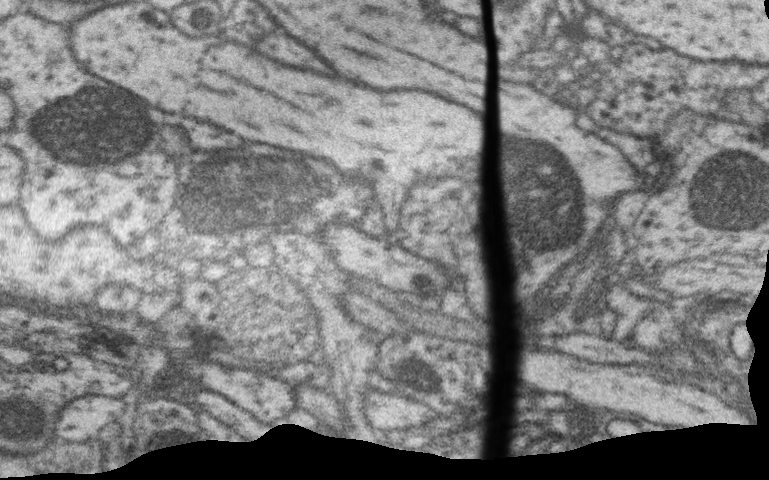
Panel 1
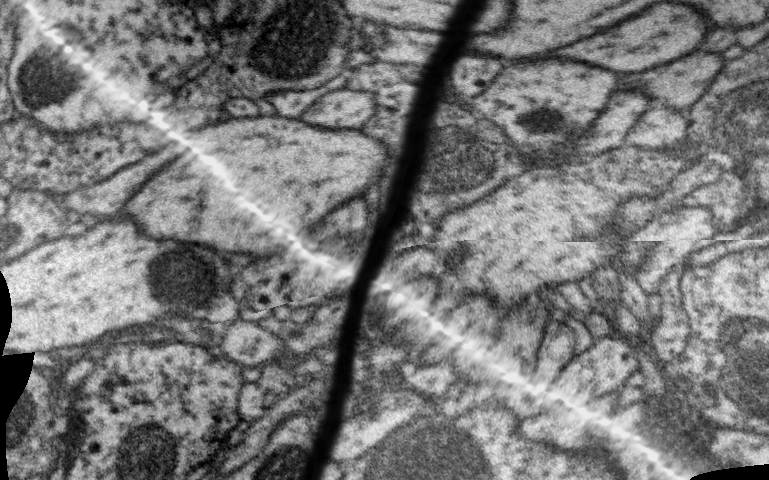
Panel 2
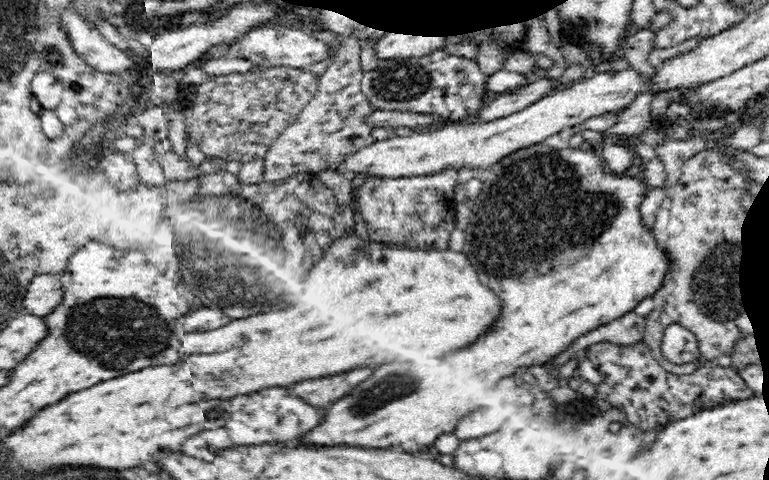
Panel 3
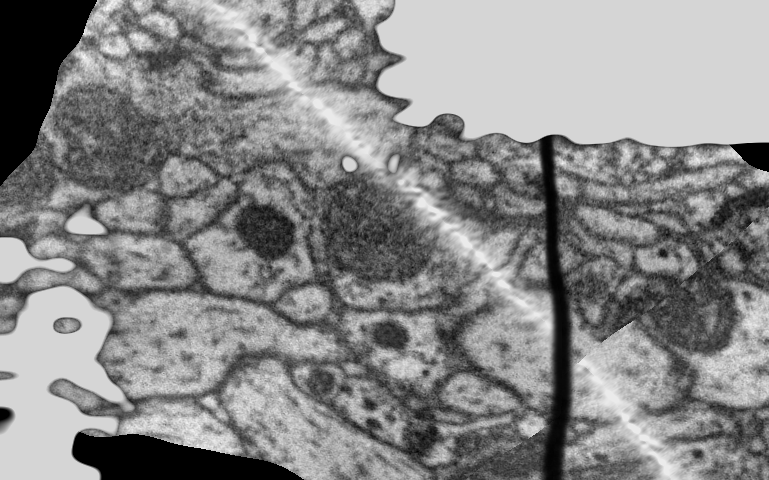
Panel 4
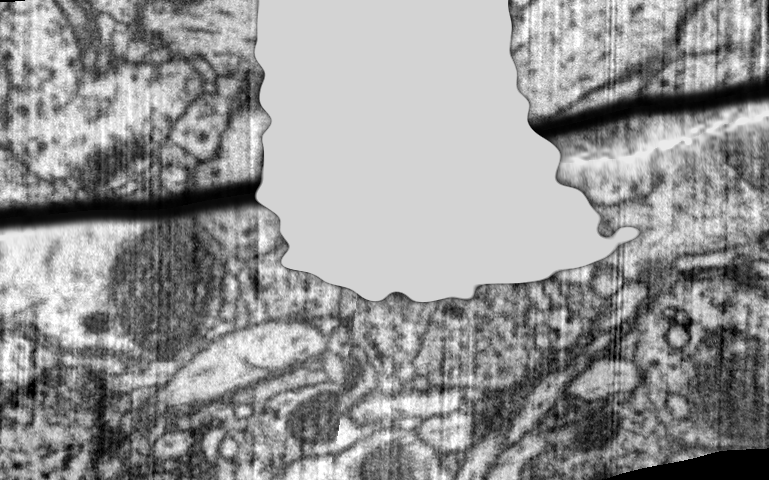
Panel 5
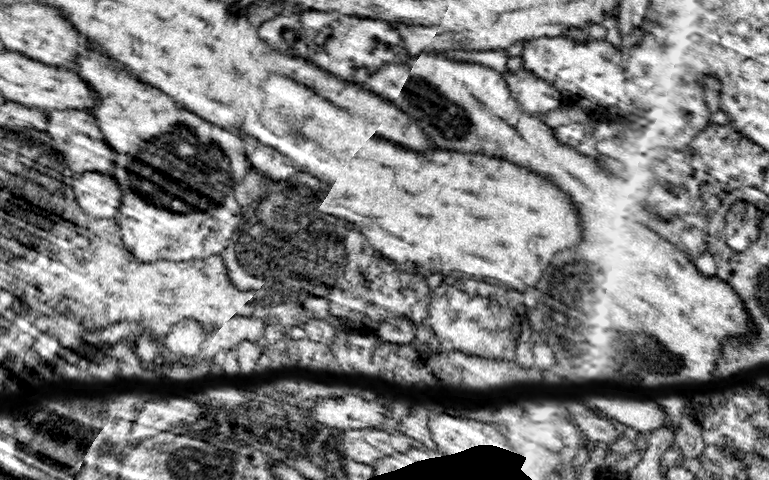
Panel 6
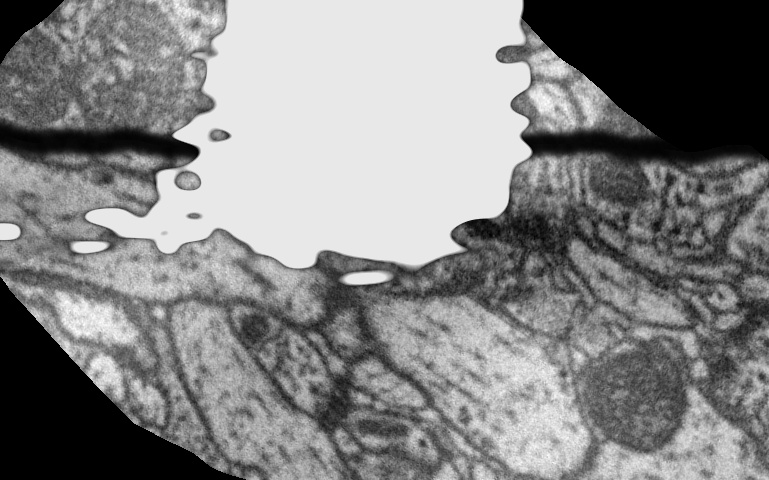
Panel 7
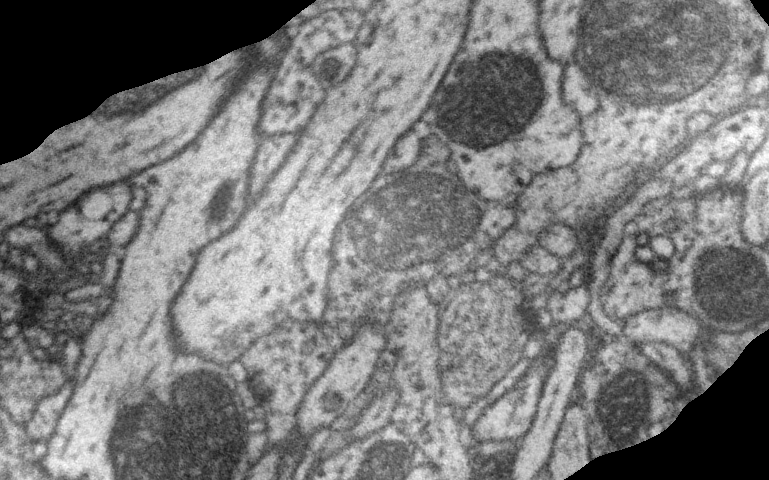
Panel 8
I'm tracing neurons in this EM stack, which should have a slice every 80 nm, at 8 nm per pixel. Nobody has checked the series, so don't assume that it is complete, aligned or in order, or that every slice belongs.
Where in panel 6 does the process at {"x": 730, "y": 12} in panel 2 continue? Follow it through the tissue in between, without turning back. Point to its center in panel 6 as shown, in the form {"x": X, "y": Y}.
{"x": 38, "y": 32}

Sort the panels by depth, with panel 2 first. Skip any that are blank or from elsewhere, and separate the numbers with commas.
2, 4, 7, 5, 6, 3, 8, 1

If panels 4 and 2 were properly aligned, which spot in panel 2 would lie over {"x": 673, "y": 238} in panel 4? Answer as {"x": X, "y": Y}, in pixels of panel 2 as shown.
{"x": 258, "y": 367}

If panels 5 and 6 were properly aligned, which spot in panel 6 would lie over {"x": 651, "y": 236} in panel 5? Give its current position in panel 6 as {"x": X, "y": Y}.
{"x": 137, "y": 296}

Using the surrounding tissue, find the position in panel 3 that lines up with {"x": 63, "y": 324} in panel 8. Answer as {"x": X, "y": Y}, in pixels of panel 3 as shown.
{"x": 565, "y": 384}

